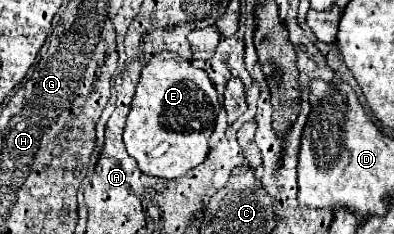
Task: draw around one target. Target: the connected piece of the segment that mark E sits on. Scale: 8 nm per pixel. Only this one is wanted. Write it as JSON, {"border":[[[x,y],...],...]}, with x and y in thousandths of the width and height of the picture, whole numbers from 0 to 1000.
{"border":[[[429,218],[398,226],[358,303],[358,338],[348,355],[332,474],[322,491],[322,534],[312,560],[322,654],[348,688],[353,722],[368,748],[398,748],[414,765],[459,756],[520,688],[530,654],[530,585],[546,551],[556,474],[561,474],[561,449],[556,449],[546,372],[515,295],[490,286],[459,235],[444,235]]]}

